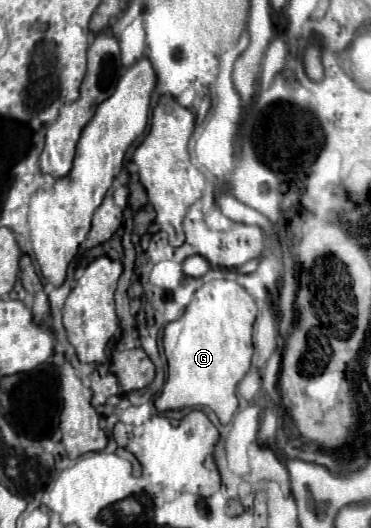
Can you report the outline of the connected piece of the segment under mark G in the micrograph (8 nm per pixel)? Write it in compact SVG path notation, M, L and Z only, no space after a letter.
M214 279L204 283L196 293L190 305L186 305L184 315L178 321L172 321L164 327L164 353L168 359L168 377L166 383L160 391L160 397L156 397L154 405L158 411L166 409L182 409L182 407L210 407L222 425L226 425L236 407L236 385L238 381L248 373L250 369L250 359L252 359L252 323L256 319L256 303L252 295L238 285L236 281L230 279Z

